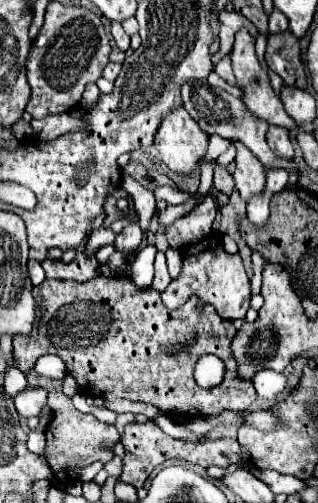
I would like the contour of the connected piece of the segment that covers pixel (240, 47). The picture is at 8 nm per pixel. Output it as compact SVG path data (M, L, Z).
M240 28L240 30L236 32L236 40L234 40L230 58L232 58L234 76L236 76L236 86L242 90L242 102L246 102L246 108L248 108L252 114L267 121L269 124L282 126L290 131L295 131L298 128L298 124L286 114L286 110L284 110L278 94L272 90L272 86L270 86L270 76L268 76L268 72L262 68L262 64L260 64L260 60L258 60L258 56L256 56L256 50L254 50L254 36L252 36L246 28Z

